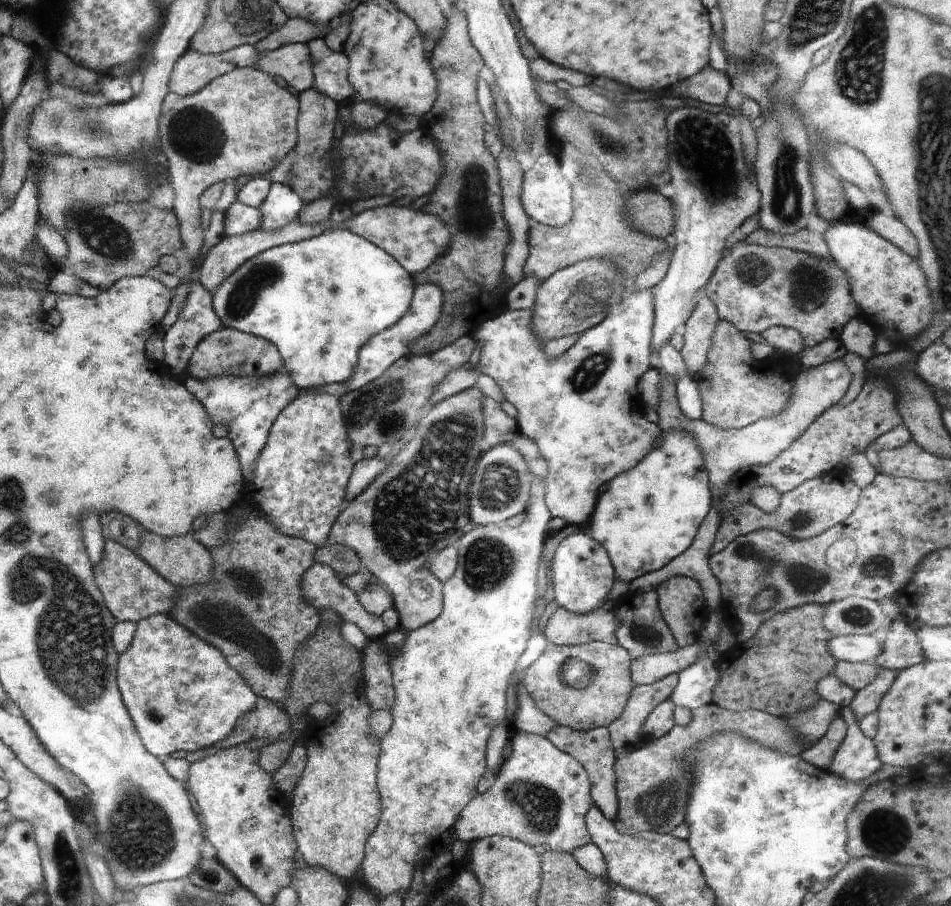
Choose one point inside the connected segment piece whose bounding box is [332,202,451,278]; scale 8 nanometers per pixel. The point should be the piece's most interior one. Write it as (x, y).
(416, 238)

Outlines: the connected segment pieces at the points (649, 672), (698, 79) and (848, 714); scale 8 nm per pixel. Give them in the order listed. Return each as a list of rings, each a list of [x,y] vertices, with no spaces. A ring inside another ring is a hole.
[[[699,642],[681,647],[673,653],[648,655],[631,662],[631,679],[635,685],[651,685],[668,675],[678,675],[692,664],[699,653]]]
[[[704,67],[697,75],[680,82],[672,88],[674,95],[683,95],[690,103],[704,102],[724,106],[731,89],[731,80],[726,72]]]
[[[849,706],[841,708],[840,714],[845,718],[847,733],[828,771],[855,783],[866,781],[882,766],[878,751],[873,740],[860,730],[856,715]]]

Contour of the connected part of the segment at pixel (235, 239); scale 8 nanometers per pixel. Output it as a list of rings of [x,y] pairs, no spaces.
[[[298,218],[294,219],[290,224],[284,226],[277,231],[266,232],[260,230],[250,231],[241,235],[224,235],[224,238],[216,244],[203,258],[197,267],[197,280],[200,284],[212,294],[218,286],[220,286],[226,278],[228,278],[240,265],[243,265],[248,259],[260,254],[263,250],[278,246],[288,245],[310,237],[318,236],[324,232],[330,225],[332,220],[321,222],[317,225],[301,224]]]

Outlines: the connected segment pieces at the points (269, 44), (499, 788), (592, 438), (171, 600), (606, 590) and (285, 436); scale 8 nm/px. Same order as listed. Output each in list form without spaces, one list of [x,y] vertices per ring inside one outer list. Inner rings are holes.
[[[294,17],[288,19],[284,26],[271,32],[266,38],[263,38],[254,46],[260,55],[264,55],[284,45],[307,43],[309,40],[324,37],[326,36],[326,32],[328,30],[322,31],[309,20],[303,19],[302,17]]]
[[[515,730],[507,746],[504,765],[498,776],[495,776],[492,788],[484,796],[477,794],[472,804],[464,808],[456,822],[456,836],[462,842],[471,844],[476,839],[498,835],[533,847],[544,847],[548,851],[571,854],[575,848],[591,841],[585,815],[593,804],[587,770],[575,758],[556,748],[540,734]]]
[[[624,280],[623,284],[623,299],[615,304],[608,316],[599,322],[595,327],[589,328],[586,332],[584,331],[577,338],[577,341],[567,350],[564,351],[560,356],[550,357],[545,353],[544,344],[542,341],[535,342],[533,334],[527,329],[527,312],[523,310],[515,311],[502,311],[500,314],[484,321],[478,329],[474,332],[474,338],[484,342],[482,348],[478,368],[482,374],[491,376],[502,388],[504,396],[511,402],[518,410],[518,416],[516,423],[518,424],[518,431],[526,437],[533,439],[538,445],[542,457],[546,457],[548,460],[548,466],[550,466],[550,474],[548,474],[548,494],[546,494],[546,506],[550,510],[550,514],[556,518],[564,518],[567,524],[588,526],[591,522],[592,512],[594,512],[594,506],[596,506],[596,498],[598,498],[598,488],[610,480],[614,480],[618,474],[622,472],[628,472],[632,470],[634,464],[638,464],[644,456],[648,456],[648,452],[652,452],[654,444],[656,444],[656,436],[660,434],[660,428],[656,424],[652,424],[650,420],[646,420],[644,416],[640,414],[632,414],[634,410],[634,404],[638,400],[642,399],[642,396],[636,394],[636,386],[639,383],[639,378],[647,371],[652,368],[650,364],[651,354],[653,351],[652,346],[652,335],[653,322],[655,317],[655,308],[653,305],[653,288],[637,290],[634,280]]]
[[[112,539],[106,540],[103,559],[95,564],[94,571],[105,605],[118,622],[130,621],[138,624],[139,620],[148,619],[152,615],[170,613],[175,606],[177,587],[160,576],[136,552]]]
[[[586,532],[563,539],[551,562],[554,601],[559,607],[577,615],[587,615],[600,607],[611,605],[612,584],[615,572],[604,547]]]
[[[317,387],[302,389],[271,426],[266,444],[254,461],[251,479],[243,477],[243,510],[251,507],[282,535],[304,539],[314,545],[324,546],[330,527],[340,511],[345,508],[345,490],[351,477],[353,466],[349,441],[343,414],[337,395],[319,392]]]

